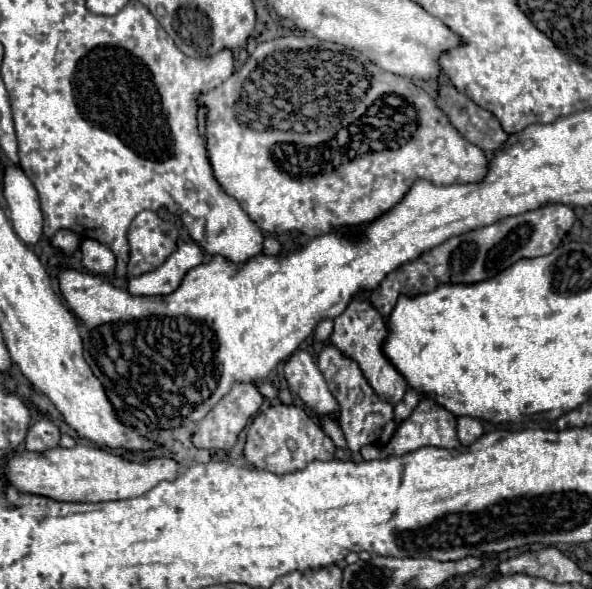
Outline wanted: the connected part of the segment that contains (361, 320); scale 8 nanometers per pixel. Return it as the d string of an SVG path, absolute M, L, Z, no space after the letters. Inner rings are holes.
M357 295L349 305L347 311L343 311L343 315L335 317L335 329L329 337L331 347L339 347L339 351L343 351L343 355L347 355L349 359L355 359L359 363L359 369L363 371L367 383L371 383L373 391L387 403L397 405L405 391L407 391L407 383L405 379L397 373L397 369L385 359L383 351L381 351L381 343L385 341L387 335L387 327L383 317L379 315L379 311L375 311L375 307L371 307L369 297Z

